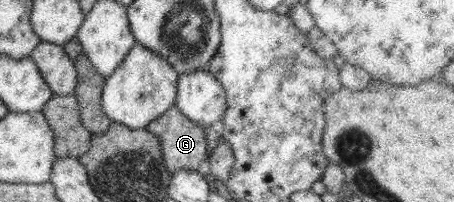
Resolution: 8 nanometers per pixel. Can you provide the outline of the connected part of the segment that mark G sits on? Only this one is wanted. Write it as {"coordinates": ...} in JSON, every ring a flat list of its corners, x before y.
{"coordinates":[[171,106,145,128,160,141,163,163,172,174,178,169,196,169,208,156,206,128]]}

